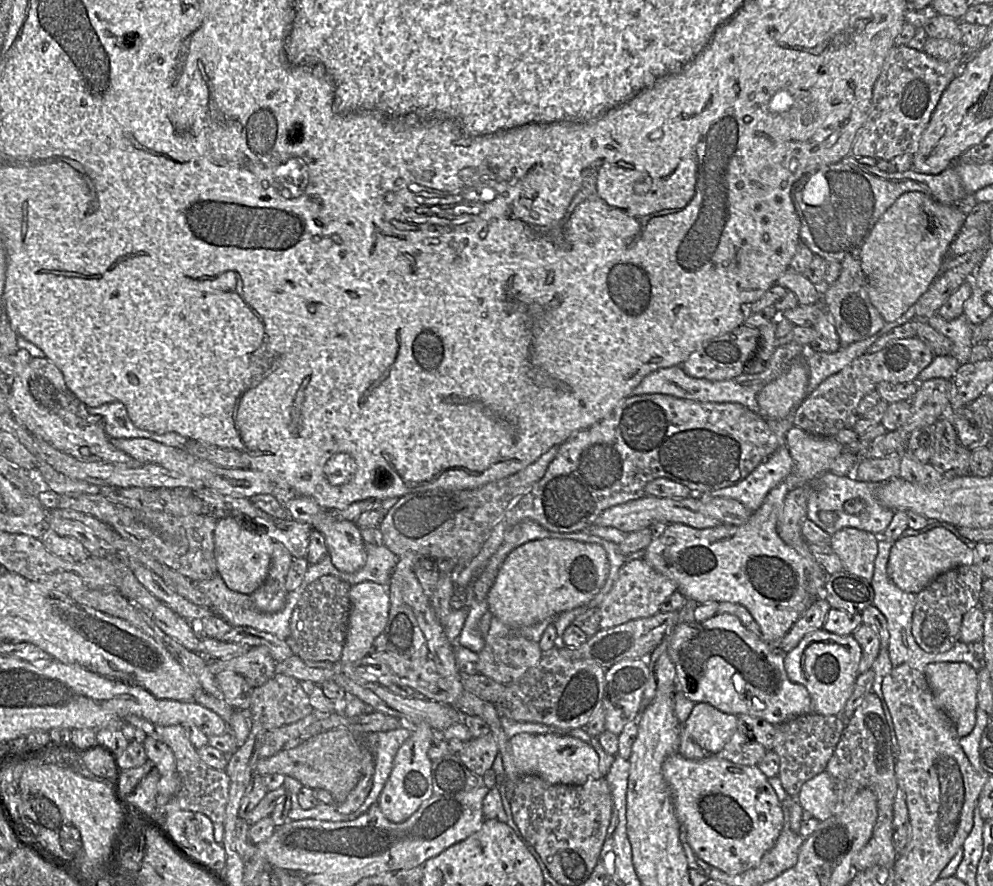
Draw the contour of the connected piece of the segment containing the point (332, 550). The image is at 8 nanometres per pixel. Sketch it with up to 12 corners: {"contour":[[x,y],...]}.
{"contour":[[310,496],[285,504],[292,520],[324,535],[332,564],[354,573],[367,560],[354,521]]}

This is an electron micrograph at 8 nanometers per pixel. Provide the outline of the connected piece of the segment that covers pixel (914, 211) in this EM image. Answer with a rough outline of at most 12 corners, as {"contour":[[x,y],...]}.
{"contour":[[901,195],[857,254],[886,323],[929,289],[967,214]]}

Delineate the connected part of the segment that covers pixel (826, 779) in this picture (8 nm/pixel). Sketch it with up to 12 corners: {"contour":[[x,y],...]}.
{"contour":[[826,771],[806,781],[797,799],[819,821],[836,811]]}

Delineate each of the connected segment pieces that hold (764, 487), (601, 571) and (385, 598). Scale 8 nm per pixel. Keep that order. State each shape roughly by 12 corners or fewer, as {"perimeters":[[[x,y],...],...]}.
{"perimeters":[[[793,415],[766,420],[777,450],[738,483],[701,495],[731,498],[755,512],[794,463],[785,445]],[[542,539],[514,549],[487,595],[518,630],[587,605],[602,546]],[[351,586],[342,662],[369,654],[383,633],[388,587]]]}

